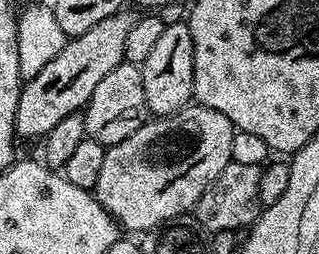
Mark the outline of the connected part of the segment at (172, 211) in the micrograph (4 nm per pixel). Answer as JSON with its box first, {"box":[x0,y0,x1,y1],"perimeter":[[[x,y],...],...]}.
{"box":[95,106,234,234],"perimeter":[[[200,106],[181,108],[174,116],[146,120],[139,130],[135,130],[135,134],[131,134],[131,138],[123,138],[123,142],[106,147],[95,189],[97,201],[129,234],[144,234],[151,228],[158,228],[160,224],[168,224],[170,220],[192,213],[199,198],[231,163],[231,138],[234,131],[233,123],[219,114],[219,110]]]}

